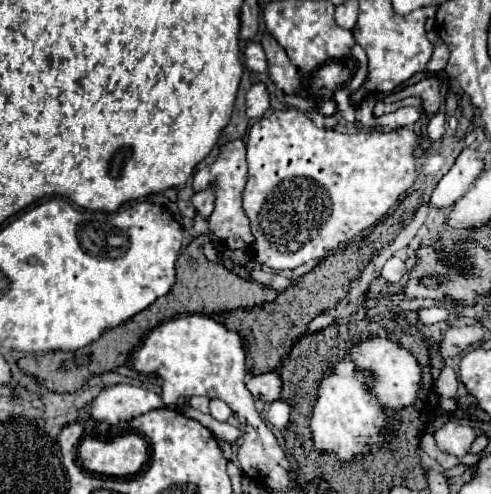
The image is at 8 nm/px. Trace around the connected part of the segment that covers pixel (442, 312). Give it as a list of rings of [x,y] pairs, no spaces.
[[[431,305],[431,307],[421,307],[415,311],[419,323],[423,325],[433,325],[433,323],[441,323],[441,321],[447,321],[451,311],[445,307],[445,305]]]

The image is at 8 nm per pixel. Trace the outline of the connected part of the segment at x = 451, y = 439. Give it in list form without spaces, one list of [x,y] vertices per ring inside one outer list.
[[[447,421],[443,427],[439,427],[433,433],[433,437],[435,437],[437,447],[443,453],[451,453],[451,455],[463,457],[469,451],[473,439],[475,439],[475,431],[469,425],[459,425],[459,423]]]

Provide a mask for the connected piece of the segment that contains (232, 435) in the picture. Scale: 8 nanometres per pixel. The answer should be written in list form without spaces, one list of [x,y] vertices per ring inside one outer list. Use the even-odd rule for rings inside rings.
[[[193,407],[187,409],[187,417],[191,417],[191,419],[195,419],[195,421],[203,423],[217,439],[223,439],[223,441],[227,441],[227,443],[237,441],[237,437],[243,433],[241,429],[237,429],[237,427],[233,427],[233,425],[229,425],[229,423],[221,423],[221,421],[213,419],[211,415],[203,415],[203,413],[195,411]]]

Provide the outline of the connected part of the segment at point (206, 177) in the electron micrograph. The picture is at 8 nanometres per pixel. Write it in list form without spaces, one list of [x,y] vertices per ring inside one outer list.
[[[235,139],[235,141],[229,141],[217,161],[205,169],[199,169],[195,175],[193,175],[193,189],[195,191],[201,191],[205,189],[211,181],[215,181],[215,189],[217,189],[217,199],[215,199],[215,209],[209,217],[209,231],[219,239],[223,241],[227,247],[231,249],[243,249],[251,255],[251,243],[253,243],[253,235],[251,235],[251,227],[249,227],[249,219],[245,217],[243,213],[243,207],[241,207],[241,195],[243,195],[243,189],[245,189],[245,183],[247,183],[247,161],[245,161],[245,143],[241,139]]]

